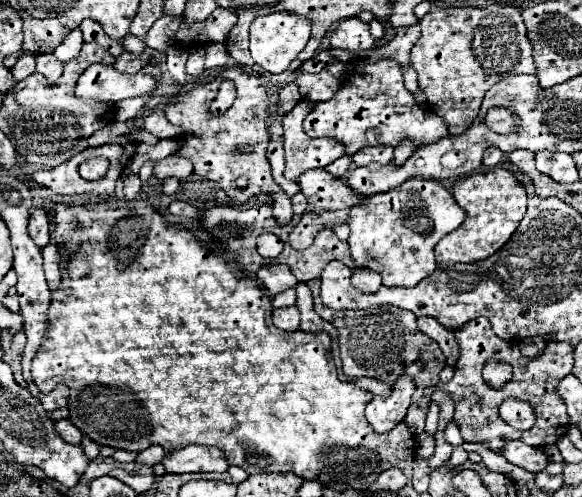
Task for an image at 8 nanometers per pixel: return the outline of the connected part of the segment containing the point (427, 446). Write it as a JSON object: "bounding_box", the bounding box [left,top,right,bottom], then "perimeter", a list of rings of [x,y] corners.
{"bounding_box":[415,433,435,459],"perimeter":[[[423,433],[423,435],[417,435],[417,447],[415,447],[415,453],[423,459],[429,459],[435,451],[435,437]]]}

